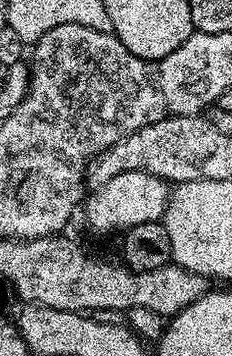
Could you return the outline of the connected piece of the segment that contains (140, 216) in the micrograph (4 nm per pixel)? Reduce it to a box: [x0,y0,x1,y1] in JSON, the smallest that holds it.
[84,171,170,235]

